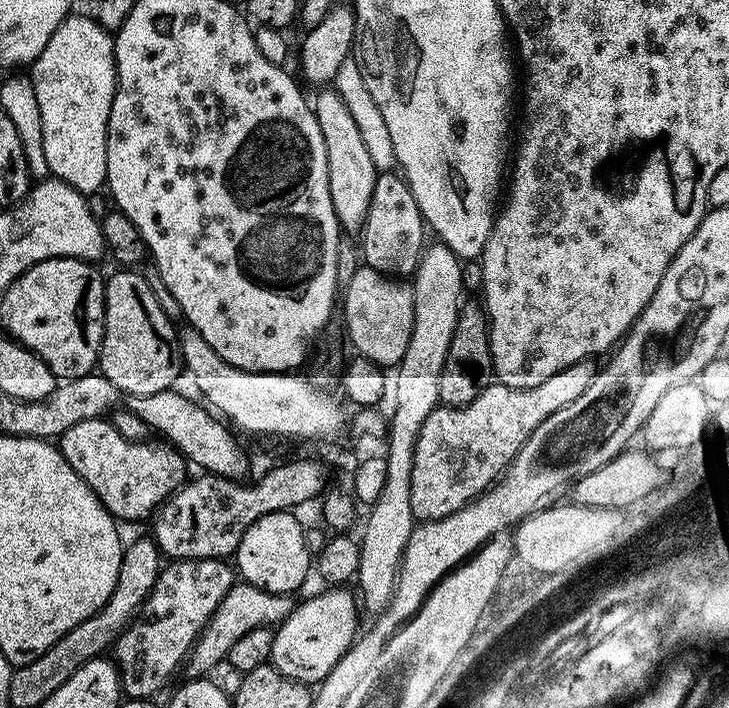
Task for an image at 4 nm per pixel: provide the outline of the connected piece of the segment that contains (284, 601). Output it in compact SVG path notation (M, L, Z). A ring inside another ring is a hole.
M247 582L233 583L232 589L222 598L222 602L216 607L212 621L204 627L199 640L196 641L187 661L188 676L200 678L211 668L216 668L225 663L228 651L240 638L245 637L252 630L259 627L272 628L280 625L292 613L294 600L291 595L282 592L267 592L258 586Z

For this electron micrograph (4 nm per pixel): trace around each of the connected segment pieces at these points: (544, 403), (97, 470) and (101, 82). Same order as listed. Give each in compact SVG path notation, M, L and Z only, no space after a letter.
M592 358L580 360L574 366L546 378L542 386L533 388L511 388L505 384L493 382L465 408L436 407L426 418L414 446L410 498L413 517L420 522L441 520L454 514L464 505L472 503L511 464L536 427L541 426L546 418L562 410L568 403L574 402L586 391L597 374L598 364L596 363L597 361Z
M104 418L78 422L58 437L58 447L66 462L74 466L86 486L103 502L104 509L120 522L151 517L154 510L185 483L185 457L171 443L148 443L122 438L115 426Z
M71 13L64 17L58 29L54 30L54 34L50 36L49 42L46 42L46 49L42 50L33 65L30 68L30 77L32 86L36 92L36 100L40 108L40 118L42 118L42 140L44 146L44 156L47 171L55 178L64 180L74 189L82 192L86 196L97 193L105 185L107 181L108 171L106 170L106 146L108 145L108 122L110 114L110 106L113 104L113 96L116 93L116 56L115 56L115 39L113 35L100 25L97 19L91 15L82 16L80 14Z

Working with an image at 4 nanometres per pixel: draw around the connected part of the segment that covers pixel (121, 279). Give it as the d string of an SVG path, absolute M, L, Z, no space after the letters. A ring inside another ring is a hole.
M116 272L104 286L104 337L100 343L99 371L121 394L149 396L167 392L182 372L182 344L176 341L176 324L162 312L154 291L137 272Z

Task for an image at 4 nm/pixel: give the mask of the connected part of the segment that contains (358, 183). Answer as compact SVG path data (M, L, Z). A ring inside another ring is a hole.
M329 94L318 97L314 100L314 111L318 126L322 130L322 138L326 142L330 198L334 202L334 214L347 235L359 237L363 233L364 224L368 221L378 169L374 166L374 162L370 162L366 142L362 142L358 125L354 122L354 118L350 118L350 110L346 110L339 96Z

